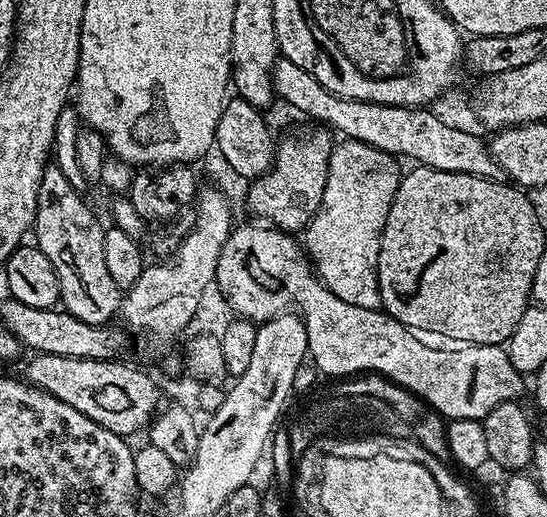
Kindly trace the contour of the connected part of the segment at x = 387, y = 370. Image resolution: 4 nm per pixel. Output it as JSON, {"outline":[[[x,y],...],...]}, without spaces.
{"outline":[[[265,222],[241,224],[232,229],[215,265],[215,281],[221,287],[232,311],[242,320],[264,322],[275,318],[280,312],[294,308],[299,310],[301,321],[307,330],[311,364],[329,378],[352,378],[358,374],[376,374],[409,389],[428,407],[449,420],[485,419],[495,406],[508,400],[517,400],[520,392],[527,388],[522,372],[511,366],[508,351],[500,344],[461,344],[436,348],[424,344],[416,331],[400,324],[394,316],[384,310],[363,310],[363,306],[351,306],[343,298],[335,298],[331,290],[321,283],[304,247],[296,235],[283,232]]]}

